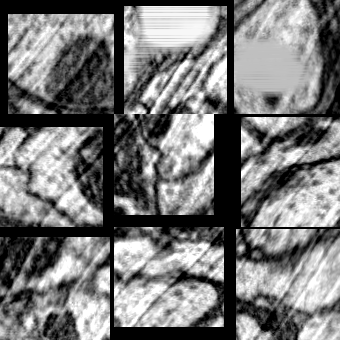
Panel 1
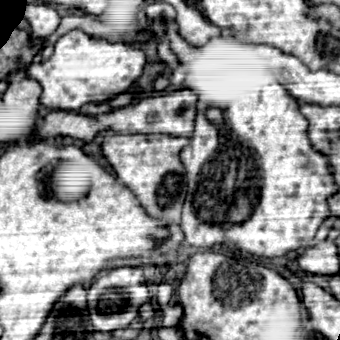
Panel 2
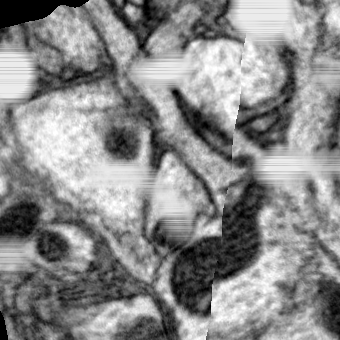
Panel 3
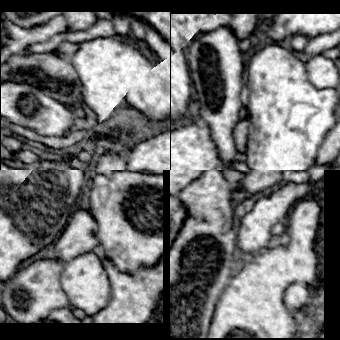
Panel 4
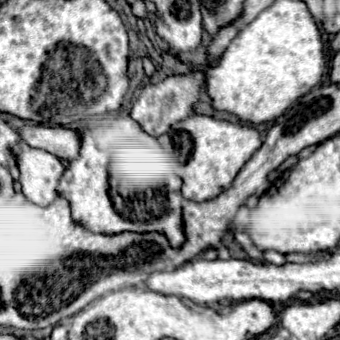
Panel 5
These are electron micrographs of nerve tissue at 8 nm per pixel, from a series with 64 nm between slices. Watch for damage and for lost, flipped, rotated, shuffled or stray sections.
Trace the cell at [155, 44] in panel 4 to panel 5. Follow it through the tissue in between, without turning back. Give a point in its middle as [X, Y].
[338, 71]

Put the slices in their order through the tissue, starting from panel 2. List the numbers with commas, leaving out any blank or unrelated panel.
2, 3, 1, 5, 4

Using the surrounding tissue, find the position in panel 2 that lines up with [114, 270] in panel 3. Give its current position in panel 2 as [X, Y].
[157, 268]

